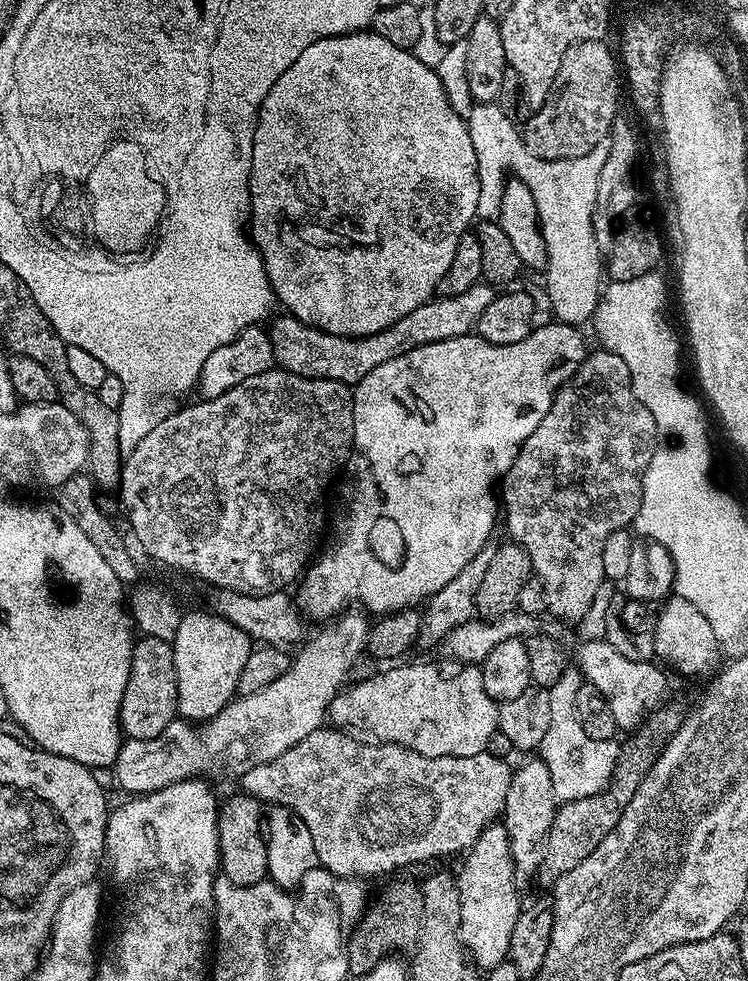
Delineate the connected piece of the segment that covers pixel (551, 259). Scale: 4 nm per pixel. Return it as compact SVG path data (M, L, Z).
M493 102L491 104L477 104L475 103L474 108L471 110L470 115L466 118L468 121L468 129L470 130L471 142L474 145L475 157L478 158L478 168L479 168L479 200L478 200L478 210L476 211L477 219L484 222L495 221L500 214L501 210L501 196L504 193L504 185L507 181L508 174L506 170L511 169L512 174L515 179L522 181L526 187L531 190L532 195L534 195L535 205L538 206L540 225L545 231L548 231L546 235L546 246L547 246L547 266L544 269L544 275L546 275L546 294L548 299L543 298L543 296L537 297L536 299L536 318L537 321L545 321L549 316L547 316L550 306L555 314L553 316L559 323L568 324L572 327L581 327L582 325L589 323L591 321L593 313L596 312L597 302L600 300L602 295L602 283L600 284L600 276L602 280L602 275L604 272L604 262L602 259L602 250L597 246L596 234L593 230L593 210L596 208L597 202L597 188L598 188L598 178L602 172L602 166L606 162L607 149L595 148L592 151L588 151L586 155L580 155L578 158L572 159L560 159L560 160L550 160L538 158L534 155L528 147L525 146L524 137L519 130L519 127L515 126L516 122L513 117L506 115L505 111L500 108L499 103Z

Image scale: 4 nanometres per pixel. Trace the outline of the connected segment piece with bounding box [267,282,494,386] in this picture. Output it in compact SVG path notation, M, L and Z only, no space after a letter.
M487 282L478 283L457 296L437 295L422 306L418 306L418 310L410 310L410 314L394 322L394 326L386 326L386 330L369 336L335 336L311 328L293 316L281 314L273 322L272 328L267 329L272 343L272 359L285 372L355 386L359 380L366 378L366 374L370 374L370 370L382 366L382 362L390 362L406 354L406 350L414 350L430 342L442 342L469 335L475 329L478 320L482 318L482 312L490 306L493 295L493 285Z

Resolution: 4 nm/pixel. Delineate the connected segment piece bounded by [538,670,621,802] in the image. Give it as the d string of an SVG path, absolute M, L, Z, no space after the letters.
M569 670L557 684L547 689L550 698L550 726L538 749L539 759L544 760L550 770L554 794L564 802L583 796L600 795L611 785L612 777L616 775L616 765L620 762L621 745L615 739L590 738L590 734L582 730L580 719L576 717L576 695L581 683L581 673Z

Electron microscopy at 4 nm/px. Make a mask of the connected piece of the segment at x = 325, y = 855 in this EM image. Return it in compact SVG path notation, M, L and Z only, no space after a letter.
M322 726L302 738L302 742L290 746L286 754L254 766L254 770L238 780L247 795L261 802L285 804L292 816L302 818L310 826L319 867L327 872L349 878L380 876L387 864L395 862L396 852L400 856L409 852L409 862L420 864L424 860L420 848L424 852L436 852L439 848L467 849L482 830L501 819L513 769L508 768L506 761L492 756L491 751L473 756L430 758L409 748L385 746L380 742L359 744L348 736L351 735L347 731L335 726Z

